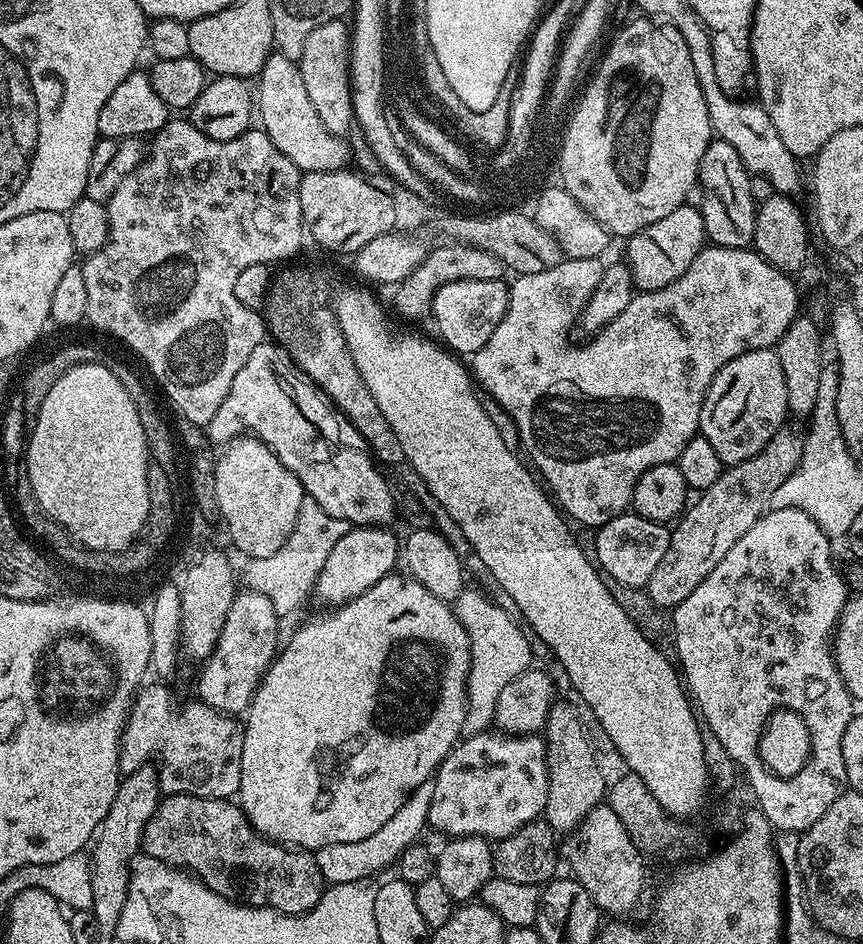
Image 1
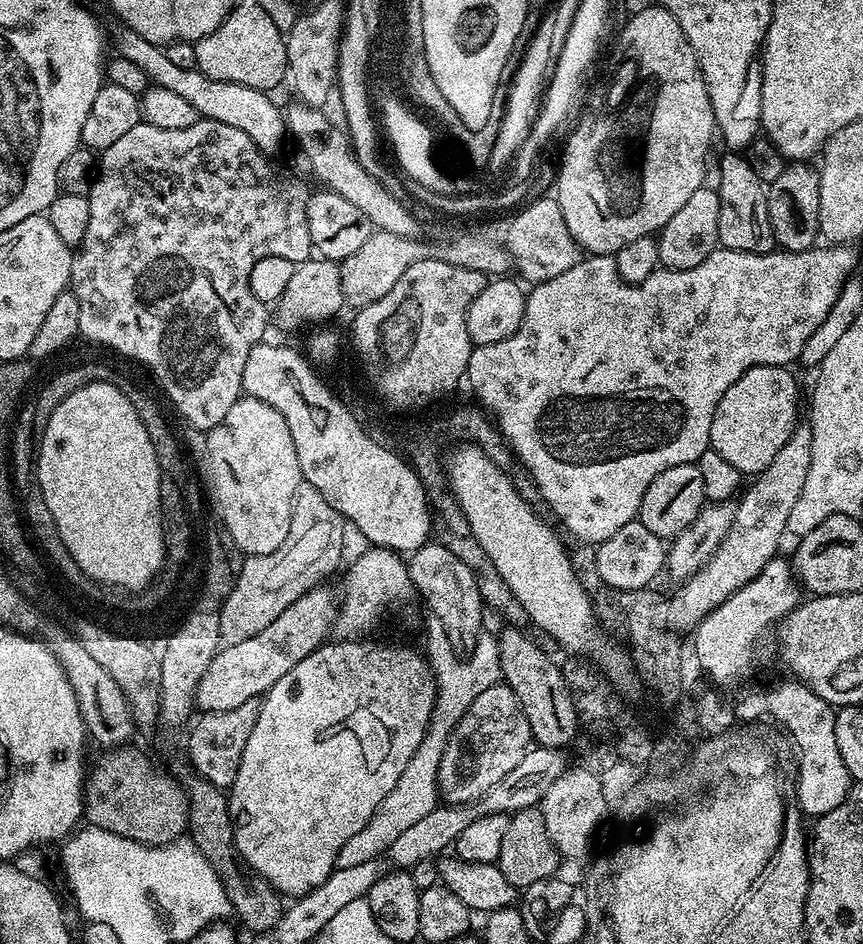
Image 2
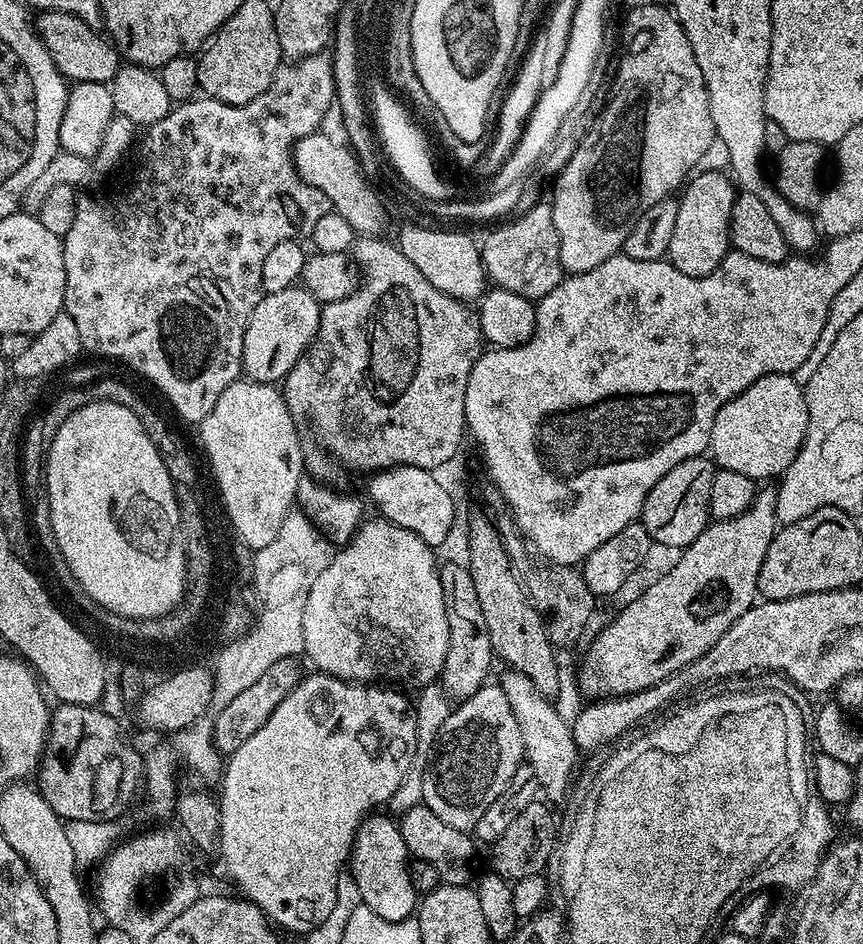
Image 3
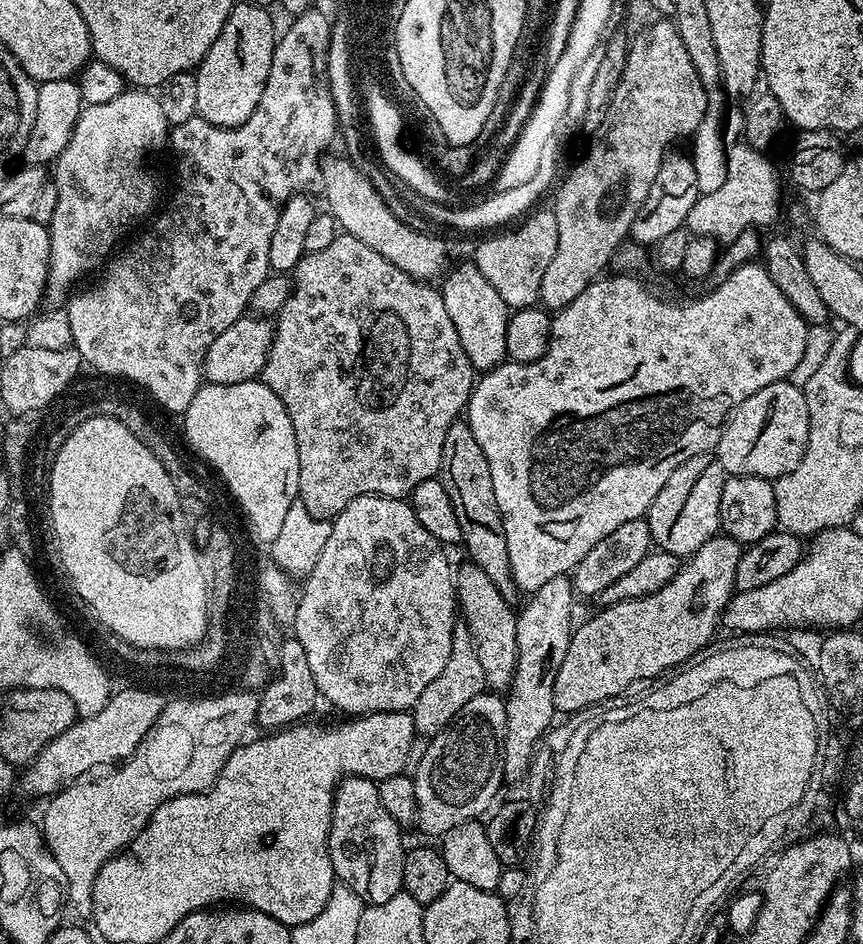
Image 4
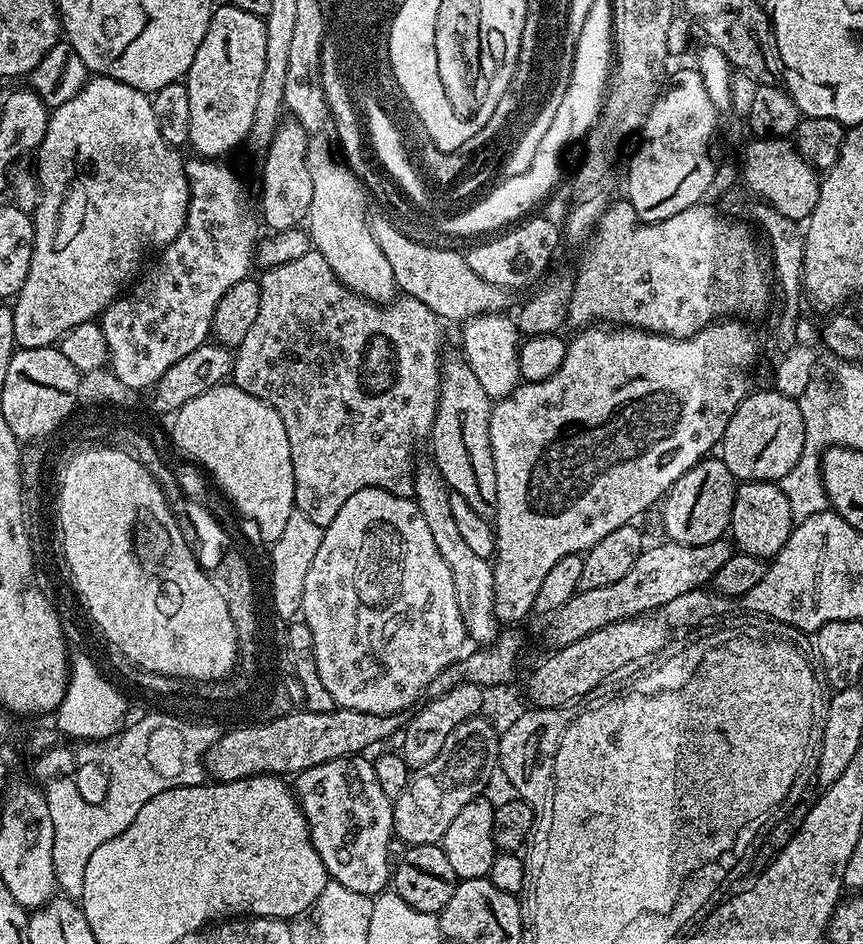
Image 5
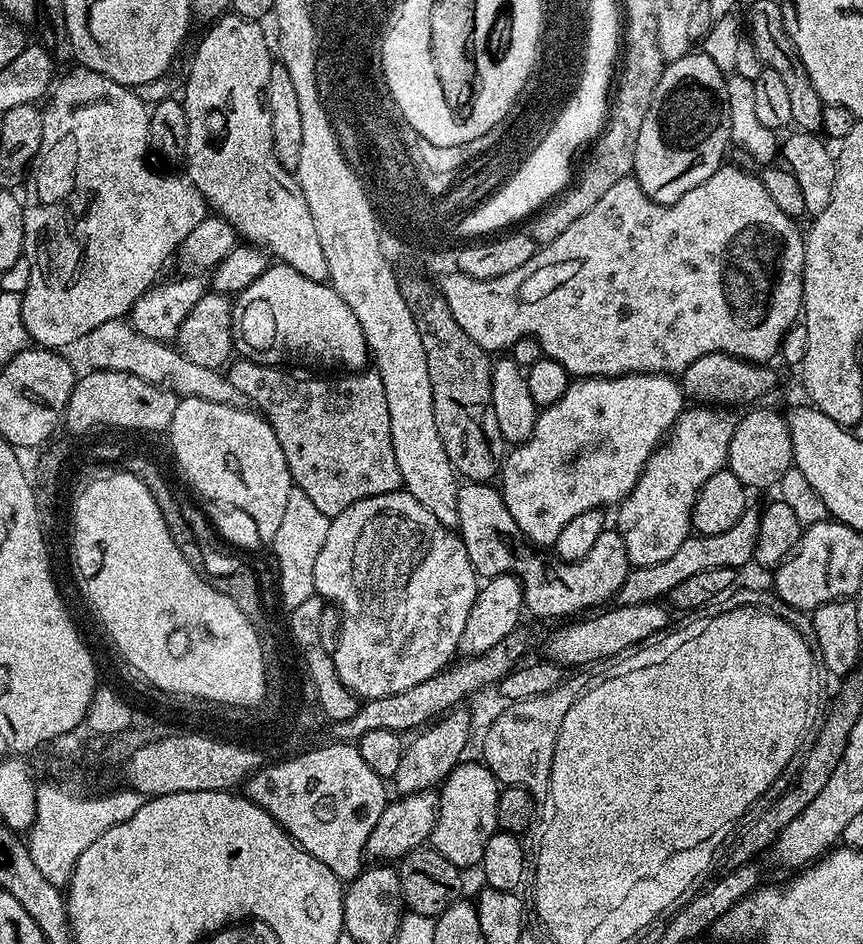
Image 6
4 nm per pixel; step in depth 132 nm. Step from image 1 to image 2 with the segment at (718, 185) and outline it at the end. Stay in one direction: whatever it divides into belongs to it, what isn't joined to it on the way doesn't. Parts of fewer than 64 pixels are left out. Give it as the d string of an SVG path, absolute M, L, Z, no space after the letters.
M728 154L719 157L722 172L720 209L718 210L719 247L746 254L766 254L777 247L774 230L770 226L770 210L766 185L750 166L747 155Z

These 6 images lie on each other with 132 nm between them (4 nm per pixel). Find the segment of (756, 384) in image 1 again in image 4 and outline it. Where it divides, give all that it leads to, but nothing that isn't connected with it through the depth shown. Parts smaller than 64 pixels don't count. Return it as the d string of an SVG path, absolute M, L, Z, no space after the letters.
M792 382L771 384L758 390L758 394L746 398L746 402L734 409L724 427L720 429L720 440L716 444L714 455L728 476L761 476L775 481L776 477L782 474L790 474L790 470L794 470L794 466L802 462L809 430L810 415L807 413L803 387L795 388Z

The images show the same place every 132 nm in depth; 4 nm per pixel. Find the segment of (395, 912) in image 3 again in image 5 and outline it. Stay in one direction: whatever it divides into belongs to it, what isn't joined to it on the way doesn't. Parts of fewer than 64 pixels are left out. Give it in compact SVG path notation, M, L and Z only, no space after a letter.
M367 755L347 756L346 758L334 758L330 762L322 762L322 766L310 766L305 772L299 773L295 777L294 795L300 802L300 809L308 823L310 838L314 842L314 850L318 850L318 858L322 858L322 866L326 866L331 879L342 882L342 886L347 886L349 890L358 890L358 894L366 894L373 898L385 891L390 884L390 860L388 864L388 847L394 844L394 829L392 827L392 805L393 797L387 796L382 790L382 785L378 783L378 774L374 774L372 760Z

